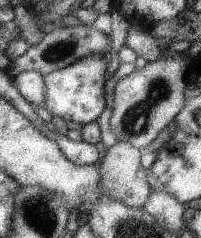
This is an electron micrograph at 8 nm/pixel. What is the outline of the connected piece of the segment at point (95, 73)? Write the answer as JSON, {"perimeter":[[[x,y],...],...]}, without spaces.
{"perimeter":[[[89,55],[89,57],[77,59],[71,65],[42,75],[43,85],[45,85],[45,91],[43,91],[45,109],[51,114],[61,117],[63,121],[71,121],[75,125],[84,126],[95,121],[104,108],[103,87],[106,67],[107,58]]]}

